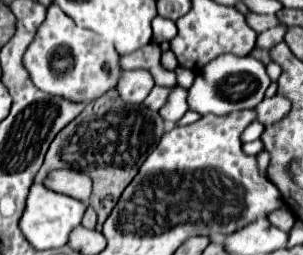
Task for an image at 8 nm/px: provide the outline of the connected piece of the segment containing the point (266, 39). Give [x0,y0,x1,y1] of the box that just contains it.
[256,26,286,50]

